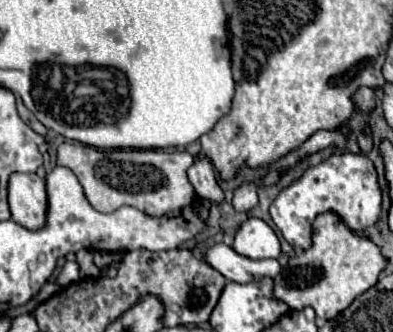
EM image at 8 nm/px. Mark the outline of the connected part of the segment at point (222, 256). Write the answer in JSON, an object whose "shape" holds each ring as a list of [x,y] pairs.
{"shape":[[[222,242],[206,248],[204,262],[208,266],[212,266],[214,270],[218,270],[226,280],[240,282],[240,284],[260,280],[262,276],[274,278],[280,272],[278,260],[274,260],[274,258],[250,260],[246,256],[240,256],[238,252],[234,252],[230,246],[226,246]]]}

